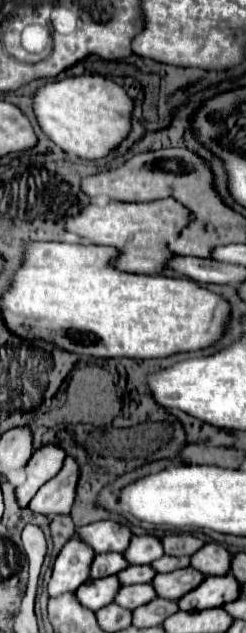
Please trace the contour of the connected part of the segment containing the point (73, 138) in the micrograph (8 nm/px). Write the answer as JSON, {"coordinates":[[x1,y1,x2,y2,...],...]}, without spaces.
{"coordinates":[[76,76,44,84,34,96,34,112,42,130,66,152,84,160,106,158,132,130,134,100,104,76]]}

